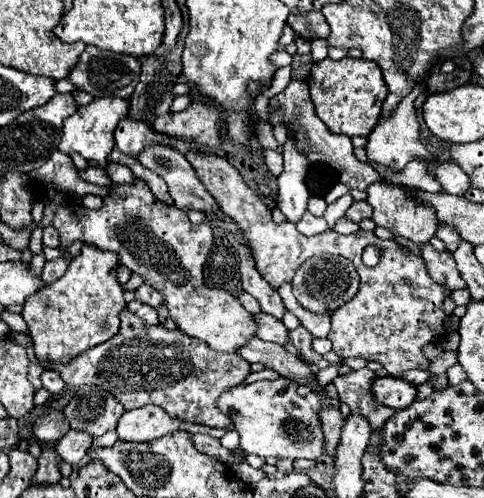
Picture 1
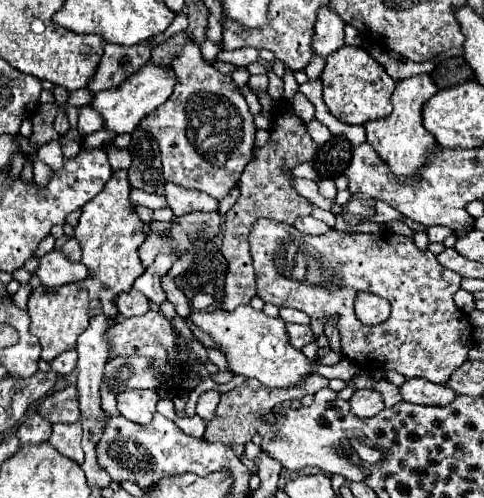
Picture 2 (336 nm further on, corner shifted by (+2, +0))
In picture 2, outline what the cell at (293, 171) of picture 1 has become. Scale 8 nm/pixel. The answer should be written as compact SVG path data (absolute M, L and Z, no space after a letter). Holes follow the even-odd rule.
M322 7L318 11L318 21L314 27L312 51L318 57L328 57L332 51L344 45L344 23L330 7Z

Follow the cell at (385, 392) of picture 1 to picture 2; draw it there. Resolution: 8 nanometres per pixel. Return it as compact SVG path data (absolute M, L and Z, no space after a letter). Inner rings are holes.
M408 379L400 387L400 395L404 401L420 405L446 405L456 397L448 385L436 385L426 379Z

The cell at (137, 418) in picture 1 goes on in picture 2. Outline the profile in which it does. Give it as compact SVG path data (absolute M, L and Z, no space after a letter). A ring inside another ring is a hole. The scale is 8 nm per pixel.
M132 389L132 391L120 393L116 399L118 399L118 411L122 417L126 417L134 423L146 425L154 417L156 403L160 397L156 391L150 391L150 389L148 391Z

